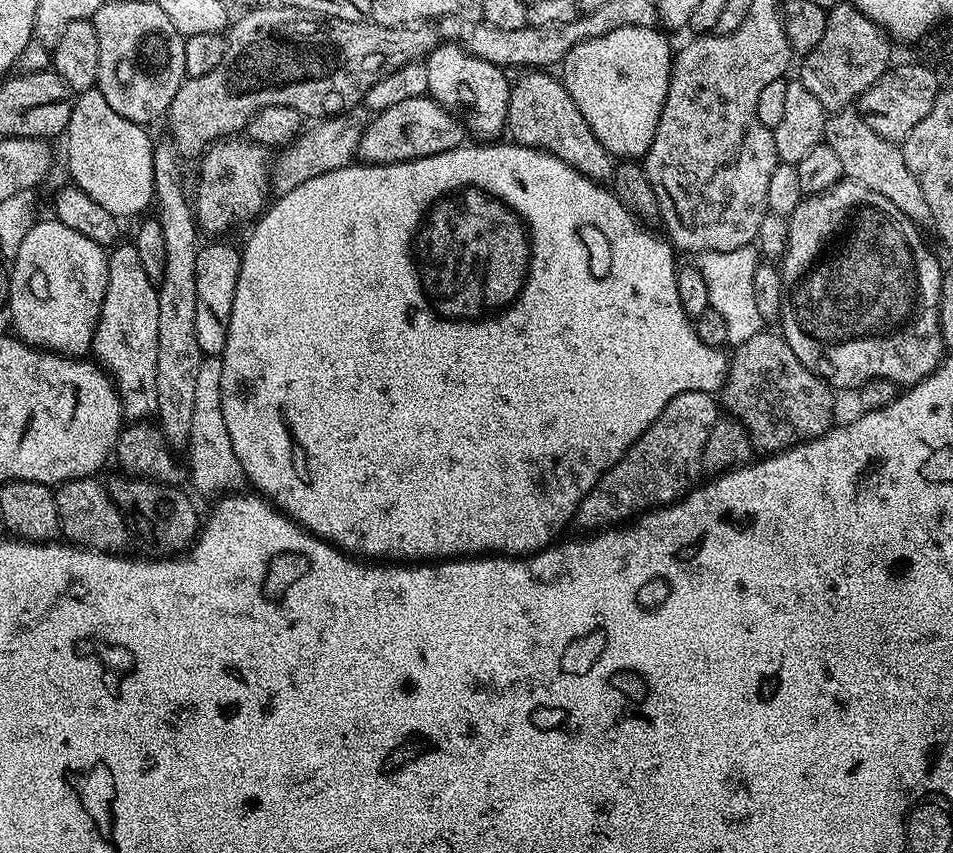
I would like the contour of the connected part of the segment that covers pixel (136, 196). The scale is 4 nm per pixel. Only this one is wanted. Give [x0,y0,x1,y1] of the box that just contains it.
[64,86,155,218]

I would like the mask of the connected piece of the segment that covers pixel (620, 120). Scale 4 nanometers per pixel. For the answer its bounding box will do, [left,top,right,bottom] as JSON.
[562,28,674,158]

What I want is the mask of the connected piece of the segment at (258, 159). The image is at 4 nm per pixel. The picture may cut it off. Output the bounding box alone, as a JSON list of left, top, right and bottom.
[194,138,274,233]

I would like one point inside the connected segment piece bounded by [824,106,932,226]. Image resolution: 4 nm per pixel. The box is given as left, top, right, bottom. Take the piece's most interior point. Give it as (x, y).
(879, 164)

